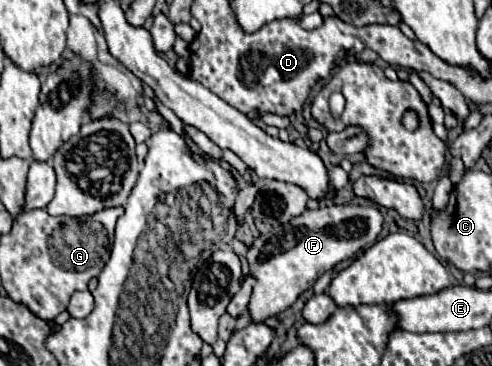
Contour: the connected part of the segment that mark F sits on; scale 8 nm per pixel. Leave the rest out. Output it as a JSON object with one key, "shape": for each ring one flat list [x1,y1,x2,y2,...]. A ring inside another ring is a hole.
{"shape":[[328,202,316,210,306,210,302,216,292,218,278,232,258,236,248,248,246,260,250,276,256,280,248,310,254,322,264,322,286,308,296,298,314,286,314,282,338,262,354,258,358,250,370,248,384,226,384,214,374,204,334,204]]}

